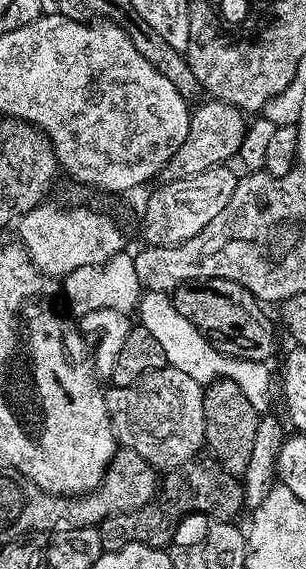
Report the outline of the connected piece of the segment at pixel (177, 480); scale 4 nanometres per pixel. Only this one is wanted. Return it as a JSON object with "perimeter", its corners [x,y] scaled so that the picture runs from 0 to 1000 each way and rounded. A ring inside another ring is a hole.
{"perimeter":[[[650,801],[608,812],[598,819],[578,819],[569,826],[539,835],[523,859],[503,870],[503,880],[471,886],[444,900],[382,903],[353,914],[340,914],[330,924],[317,926],[320,940],[333,951],[337,968],[389,967],[435,953],[454,953],[474,960],[552,961],[569,947],[569,937],[585,921],[621,903],[686,903],[699,910],[729,914],[775,912],[775,903],[797,896],[797,854],[768,835],[755,833],[709,805],[696,801]]]}

